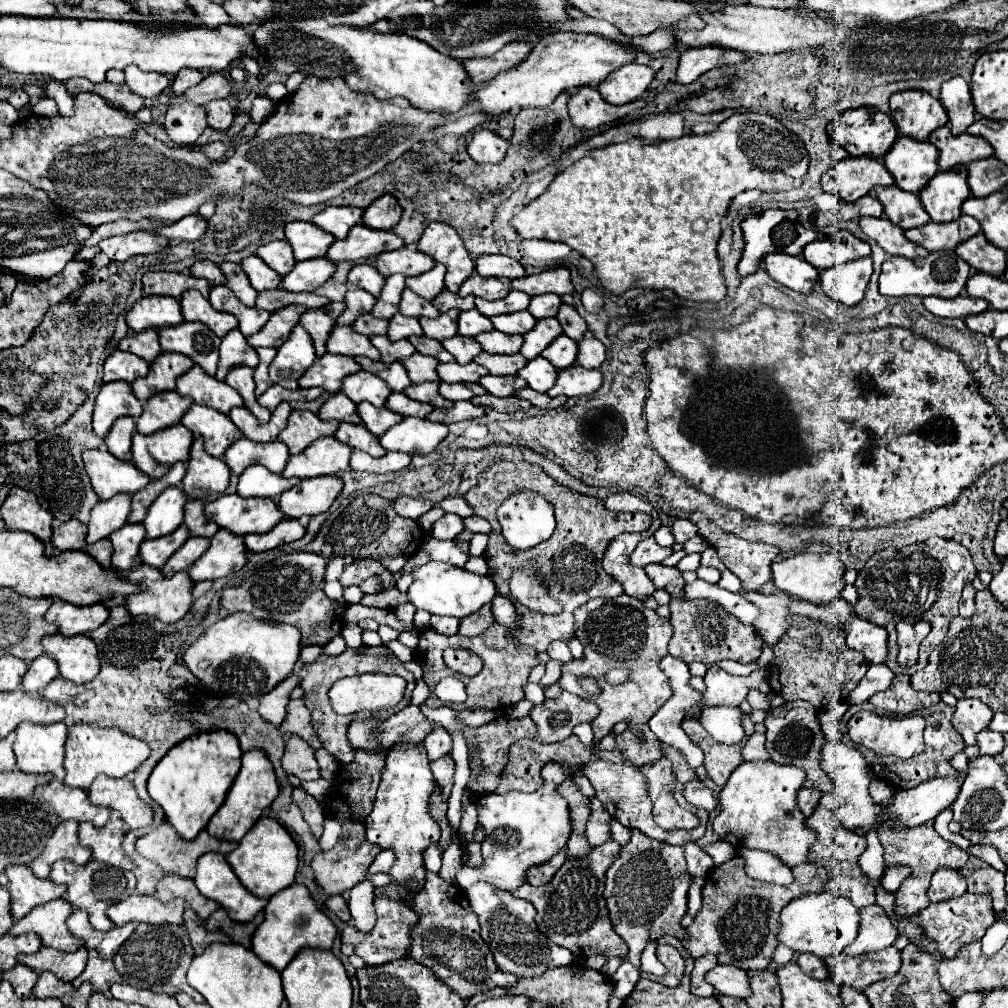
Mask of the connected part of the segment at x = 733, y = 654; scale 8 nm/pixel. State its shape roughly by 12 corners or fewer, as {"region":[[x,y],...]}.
{"region":[[673,598],[669,654],[755,662],[763,640],[711,600]]}

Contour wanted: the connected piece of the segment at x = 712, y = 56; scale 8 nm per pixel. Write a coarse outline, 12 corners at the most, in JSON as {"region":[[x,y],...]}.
{"region":[[717,46],[689,48],[679,58],[677,82],[695,82],[711,68],[745,60]]}

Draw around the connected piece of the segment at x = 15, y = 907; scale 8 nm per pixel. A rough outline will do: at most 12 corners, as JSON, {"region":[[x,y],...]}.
{"region":[[9,866],[11,916],[23,918],[39,904],[65,896],[65,886]]}

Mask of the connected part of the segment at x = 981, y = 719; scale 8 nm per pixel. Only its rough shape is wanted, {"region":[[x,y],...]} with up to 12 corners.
{"region":[[977,698],[957,700],[953,726],[965,744],[989,726],[993,710]]}

